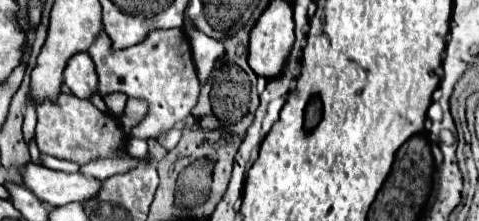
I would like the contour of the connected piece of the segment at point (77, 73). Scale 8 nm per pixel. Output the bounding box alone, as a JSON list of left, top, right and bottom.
[63,51,97,99]

